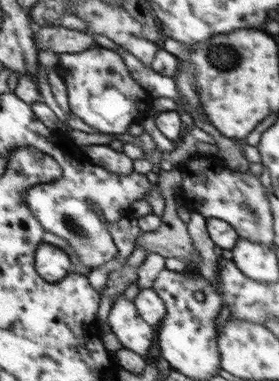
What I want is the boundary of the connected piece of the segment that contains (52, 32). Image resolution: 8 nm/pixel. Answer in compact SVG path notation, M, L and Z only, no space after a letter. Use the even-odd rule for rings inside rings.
M44 26L35 34L37 49L49 49L57 54L80 53L97 45L88 31L76 31L58 26Z

